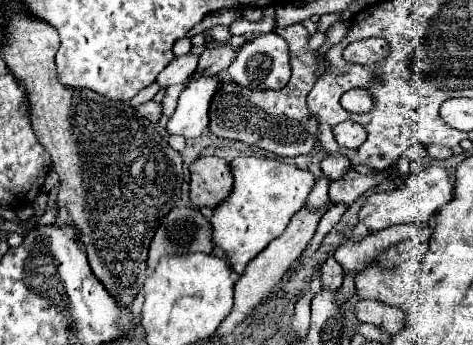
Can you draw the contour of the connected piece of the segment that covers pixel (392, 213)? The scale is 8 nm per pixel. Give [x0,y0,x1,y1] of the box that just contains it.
[358,165,454,233]

